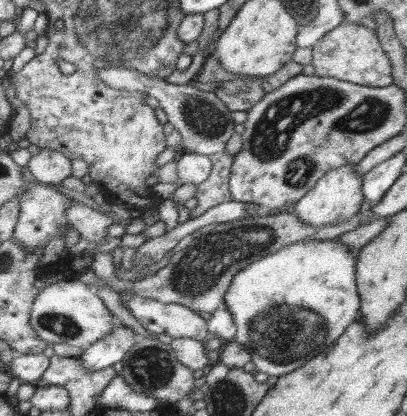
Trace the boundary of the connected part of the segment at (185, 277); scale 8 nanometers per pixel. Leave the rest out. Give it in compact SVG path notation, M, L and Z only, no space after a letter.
M292 211L277 214L265 213L264 215L247 215L241 219L235 219L225 223L213 223L201 229L193 235L192 243L171 257L169 264L163 267L157 274L144 278L141 281L121 281L114 272L112 252L97 253L94 256L92 270L103 279L109 287L116 290L124 301L125 292L133 292L142 297L155 299L160 303L177 303L189 307L195 312L208 312L213 314L224 304L225 293L231 285L233 277L239 272L269 255L274 255L283 247L288 247L296 241L331 241L336 240L347 231L361 225L361 213L357 213L351 219L341 221L339 225L321 225L311 227Z

